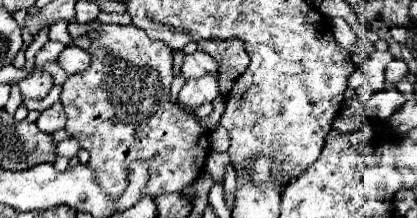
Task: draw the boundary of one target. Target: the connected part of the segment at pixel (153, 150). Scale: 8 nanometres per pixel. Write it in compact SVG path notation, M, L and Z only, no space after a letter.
M90 22L90 30L86 32L90 38L88 54L92 64L88 70L72 74L62 88L62 104L68 116L66 130L70 138L76 138L80 148L90 152L88 166L94 170L96 184L116 198L112 190L126 188L128 166L134 160L146 160L148 166L148 196L162 196L168 192L180 192L182 188L190 186L198 174L204 170L206 156L210 152L210 142L206 130L194 120L190 114L180 110L170 100L170 84L172 84L172 62L174 54L166 44L156 40L148 40L146 32L140 32L136 26L122 26L122 24L96 24Z

